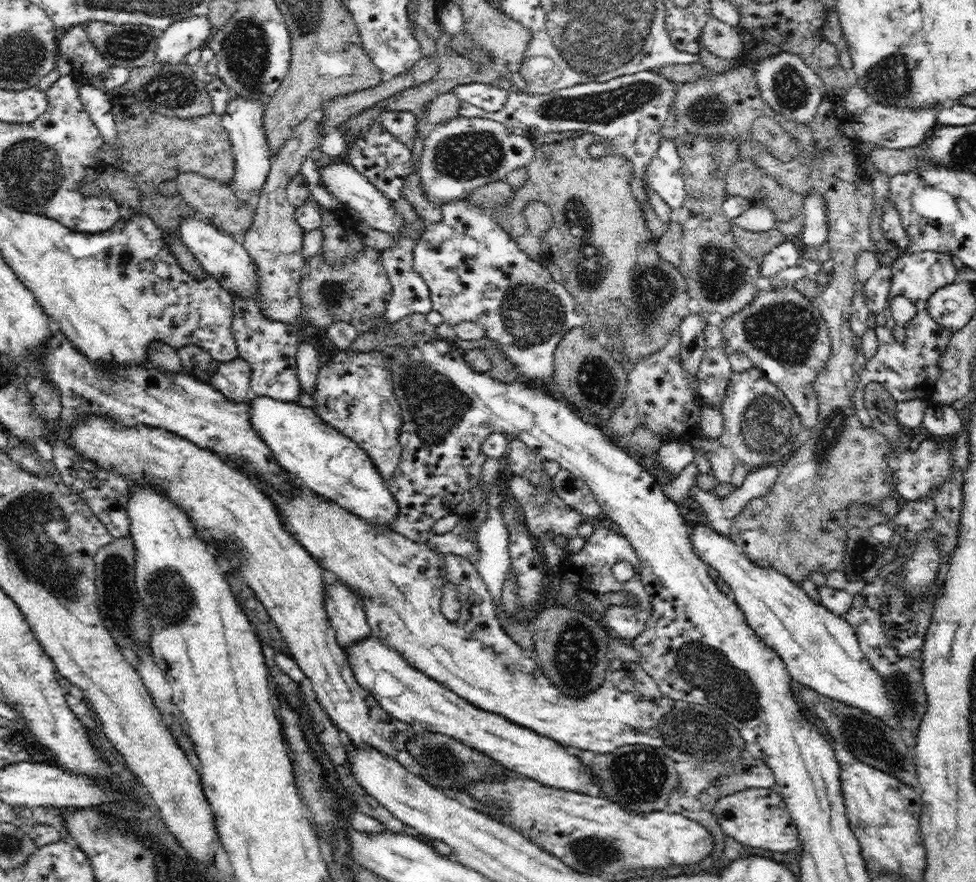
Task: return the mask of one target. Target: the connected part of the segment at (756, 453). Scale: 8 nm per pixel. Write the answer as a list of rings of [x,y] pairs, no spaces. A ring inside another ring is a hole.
[[[754,367],[744,372],[731,372],[730,383],[726,388],[726,396],[722,400],[720,411],[724,419],[722,422],[724,430],[720,434],[720,438],[710,440],[703,437],[702,434],[698,434],[698,438],[694,438],[690,442],[694,452],[704,451],[711,466],[711,473],[720,483],[730,483],[737,462],[741,462],[748,470],[769,466],[779,467],[792,454],[793,444],[803,427],[802,421],[788,397],[776,385],[769,382],[760,369]]]

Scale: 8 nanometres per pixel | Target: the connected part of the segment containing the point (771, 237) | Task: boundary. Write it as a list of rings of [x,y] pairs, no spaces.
[[[732,223],[731,231],[741,250],[757,261],[761,261],[769,250],[782,242],[786,242],[782,232],[776,228],[767,232],[750,232]]]

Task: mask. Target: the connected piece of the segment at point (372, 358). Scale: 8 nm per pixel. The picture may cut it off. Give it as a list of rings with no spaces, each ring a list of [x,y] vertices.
[[[378,351],[358,356],[362,356],[360,362],[352,362],[352,352],[336,352],[332,362],[320,368],[313,394],[314,409],[324,422],[368,453],[385,481],[392,476],[400,462],[398,430],[402,424],[402,409],[392,389],[393,381],[386,367],[386,355]]]

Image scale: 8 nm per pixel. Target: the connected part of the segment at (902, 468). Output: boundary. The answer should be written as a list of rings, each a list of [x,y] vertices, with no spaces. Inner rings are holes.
[[[929,438],[924,439],[915,451],[905,448],[899,451],[890,450],[887,454],[887,461],[894,481],[897,483],[896,495],[901,501],[915,501],[929,497],[936,487],[941,487],[943,482],[949,481],[951,477],[952,465],[949,449]]]

